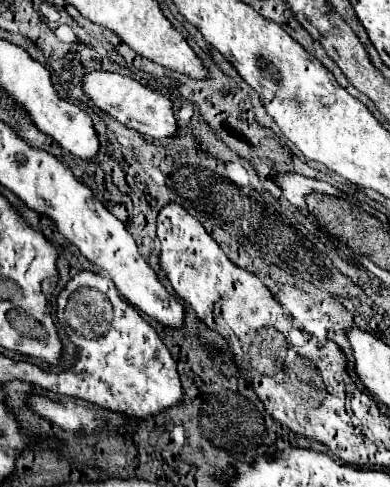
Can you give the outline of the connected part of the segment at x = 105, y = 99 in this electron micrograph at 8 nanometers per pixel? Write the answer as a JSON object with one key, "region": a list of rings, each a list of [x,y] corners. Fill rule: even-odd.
{"region":[[[105,70],[87,72],[81,82],[83,82],[83,92],[95,102],[95,106],[99,106],[103,112],[107,112],[111,118],[115,118],[123,126],[153,138],[165,138],[175,134],[177,124],[173,116],[173,102],[163,94],[145,88],[143,84],[139,84],[129,76],[121,76]]]}

